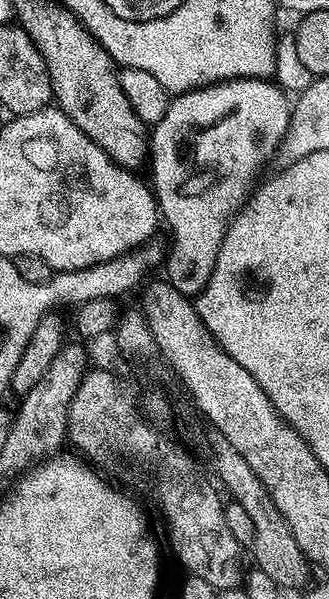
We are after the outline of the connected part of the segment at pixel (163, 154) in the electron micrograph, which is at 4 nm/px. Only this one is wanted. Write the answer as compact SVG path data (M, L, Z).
M244 78L242 80L221 80L218 84L207 84L204 88L194 88L192 92L180 92L172 99L171 104L165 110L165 118L153 126L153 131L149 136L149 165L151 164L151 176L149 184L155 193L155 202L159 206L159 214L164 225L171 227L171 240L175 245L169 248L169 255L166 257L166 267L171 267L171 283L182 296L194 298L202 292L207 284L207 280L213 274L215 263L219 257L219 251L223 245L223 239L227 233L227 228L231 221L247 207L253 193L261 178L267 160L275 160L284 140L287 139L291 130L291 109L292 101L288 93L280 88L278 83L267 78Z

